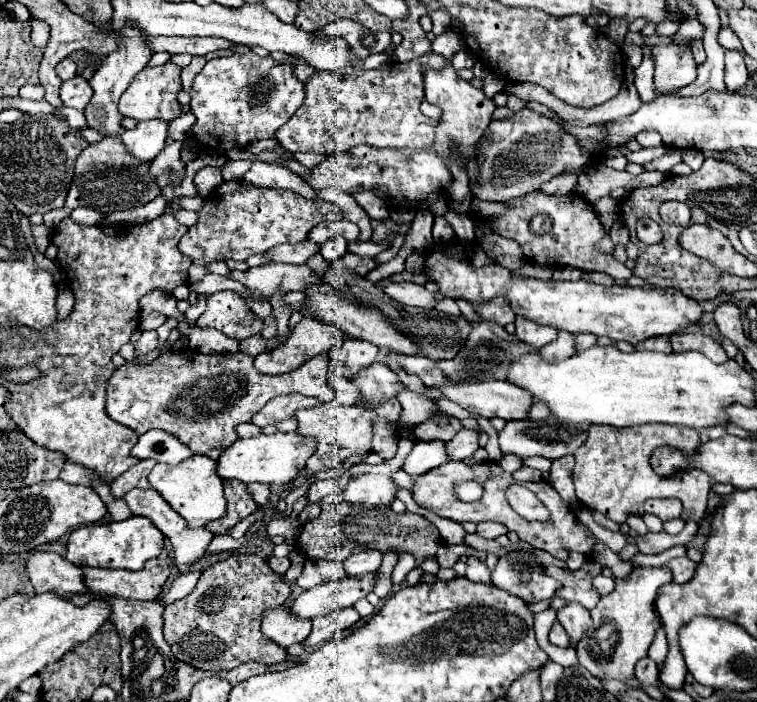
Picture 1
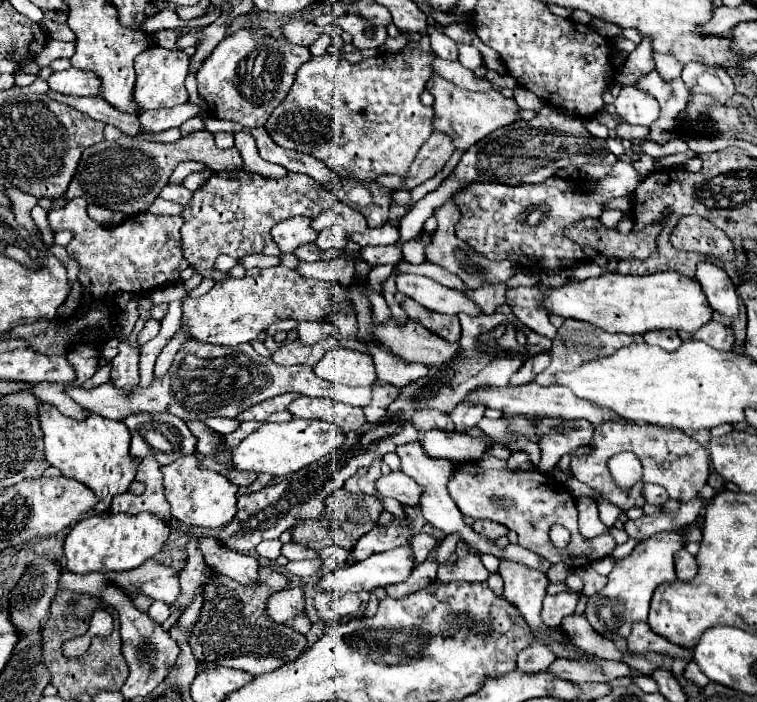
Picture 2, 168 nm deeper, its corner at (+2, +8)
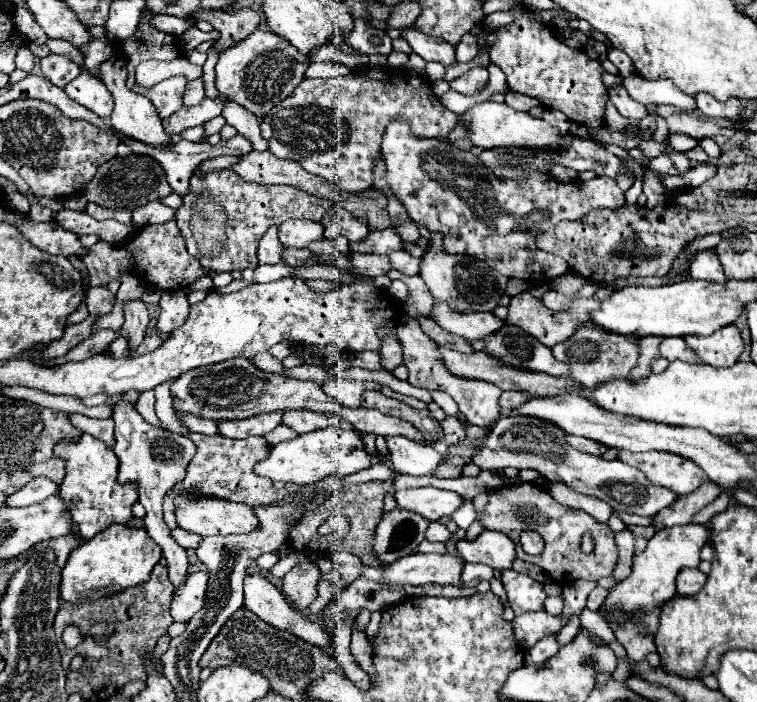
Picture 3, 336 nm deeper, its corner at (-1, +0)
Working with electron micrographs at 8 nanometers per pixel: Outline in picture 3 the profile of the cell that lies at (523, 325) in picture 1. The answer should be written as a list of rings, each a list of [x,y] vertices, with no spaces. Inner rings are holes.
[[[520,292],[516,296],[512,296],[512,302],[508,306],[508,316],[506,316],[506,324],[512,324],[512,326],[518,326],[522,328],[524,332],[528,332],[530,336],[534,336],[536,340],[540,340],[544,346],[548,348],[554,348],[556,344],[568,340],[578,328],[580,324],[592,324],[592,318],[590,318],[590,312],[592,310],[598,310],[600,308],[600,302],[596,298],[574,298],[570,302],[570,308],[564,310],[564,312],[554,312],[550,308],[546,308],[542,304],[540,298],[534,298],[530,292]]]

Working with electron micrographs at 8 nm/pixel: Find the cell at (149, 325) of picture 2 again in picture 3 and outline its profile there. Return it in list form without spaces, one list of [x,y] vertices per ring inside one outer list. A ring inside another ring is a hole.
[[[150,334],[150,336],[144,336],[144,340],[142,340],[142,344],[134,350],[134,354],[136,356],[140,356],[140,354],[146,354],[146,352],[152,352],[152,350],[156,350],[160,344],[162,344],[164,340],[162,340],[162,334]]]

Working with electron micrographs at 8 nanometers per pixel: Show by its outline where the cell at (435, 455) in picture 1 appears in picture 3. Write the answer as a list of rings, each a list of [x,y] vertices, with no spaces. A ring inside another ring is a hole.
[[[500,416],[494,422],[484,448],[480,448],[476,456],[472,456],[472,462],[476,462],[482,470],[502,470],[508,466],[516,470],[538,470],[550,482],[562,482],[580,494],[596,496],[608,502],[616,512],[654,516],[678,498],[672,490],[652,484],[638,468],[632,468],[620,460],[608,462],[600,456],[592,456],[572,448],[566,442],[564,430],[560,430],[552,422],[532,416]]]

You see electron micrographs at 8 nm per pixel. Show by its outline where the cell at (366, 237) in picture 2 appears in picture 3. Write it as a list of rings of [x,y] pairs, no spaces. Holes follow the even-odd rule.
[[[392,228],[370,230],[368,236],[360,242],[350,242],[352,252],[372,252],[372,254],[390,254],[394,250],[404,250],[404,242]]]

